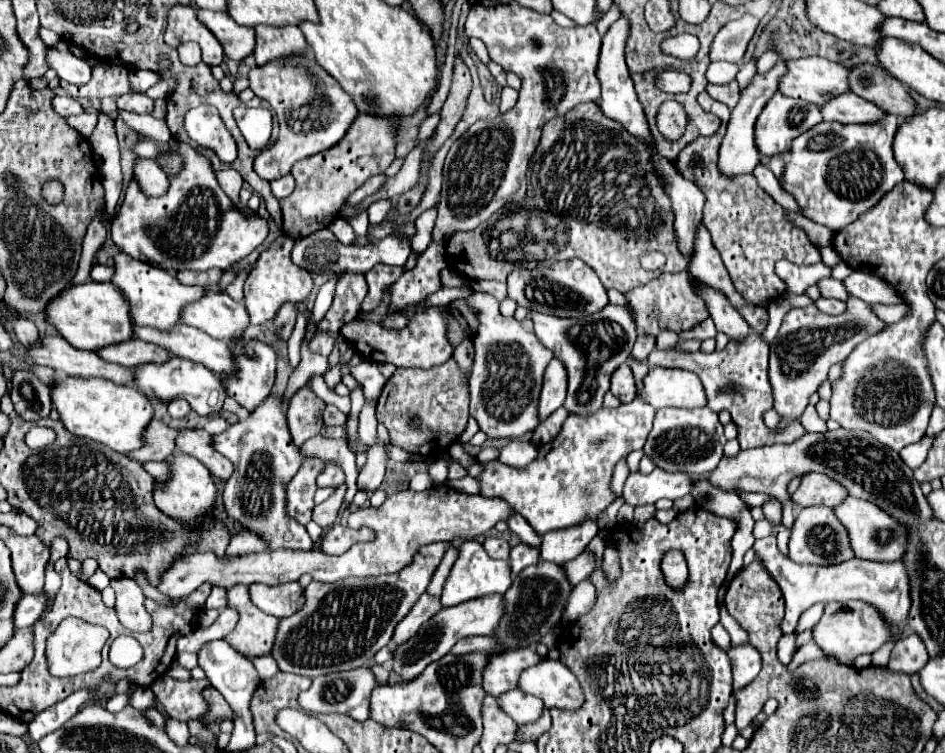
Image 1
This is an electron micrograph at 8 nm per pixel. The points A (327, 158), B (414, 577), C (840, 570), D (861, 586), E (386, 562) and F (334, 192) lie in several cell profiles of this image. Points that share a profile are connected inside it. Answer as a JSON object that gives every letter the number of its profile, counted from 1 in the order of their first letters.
{"A":1,"B":2,"C":3,"D":3,"E":4,"F":1}

